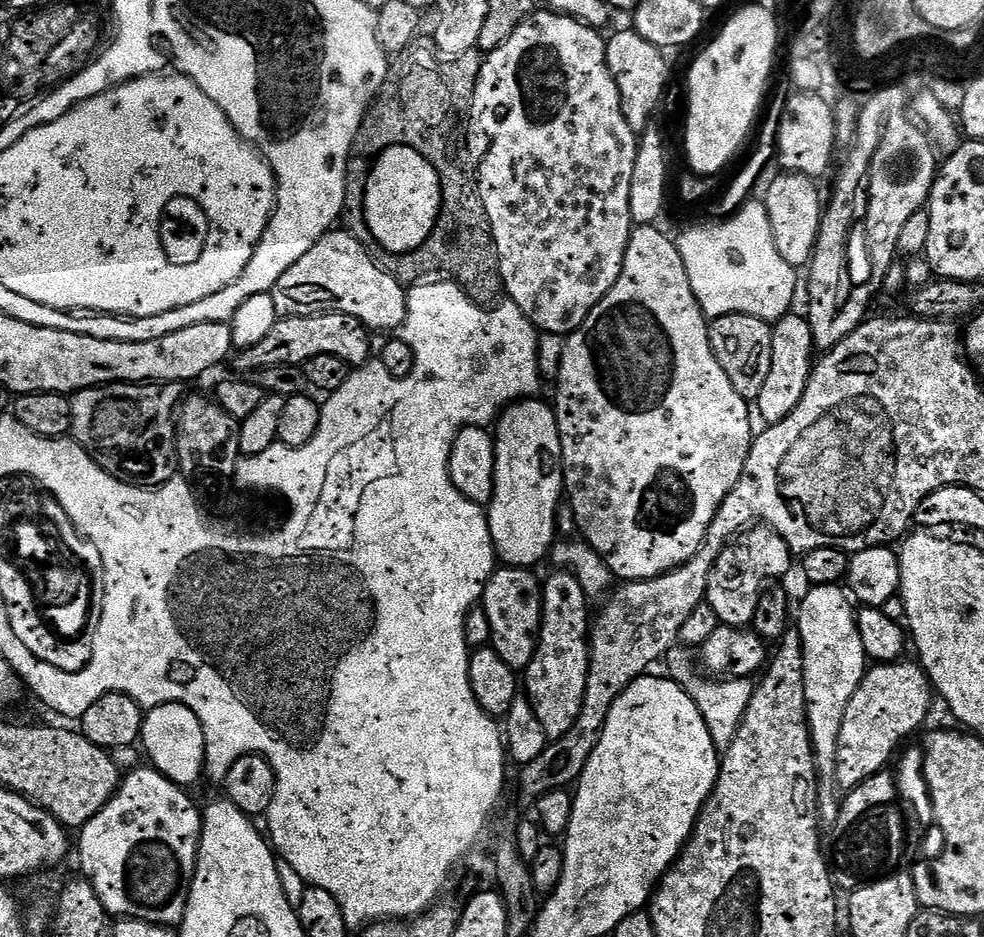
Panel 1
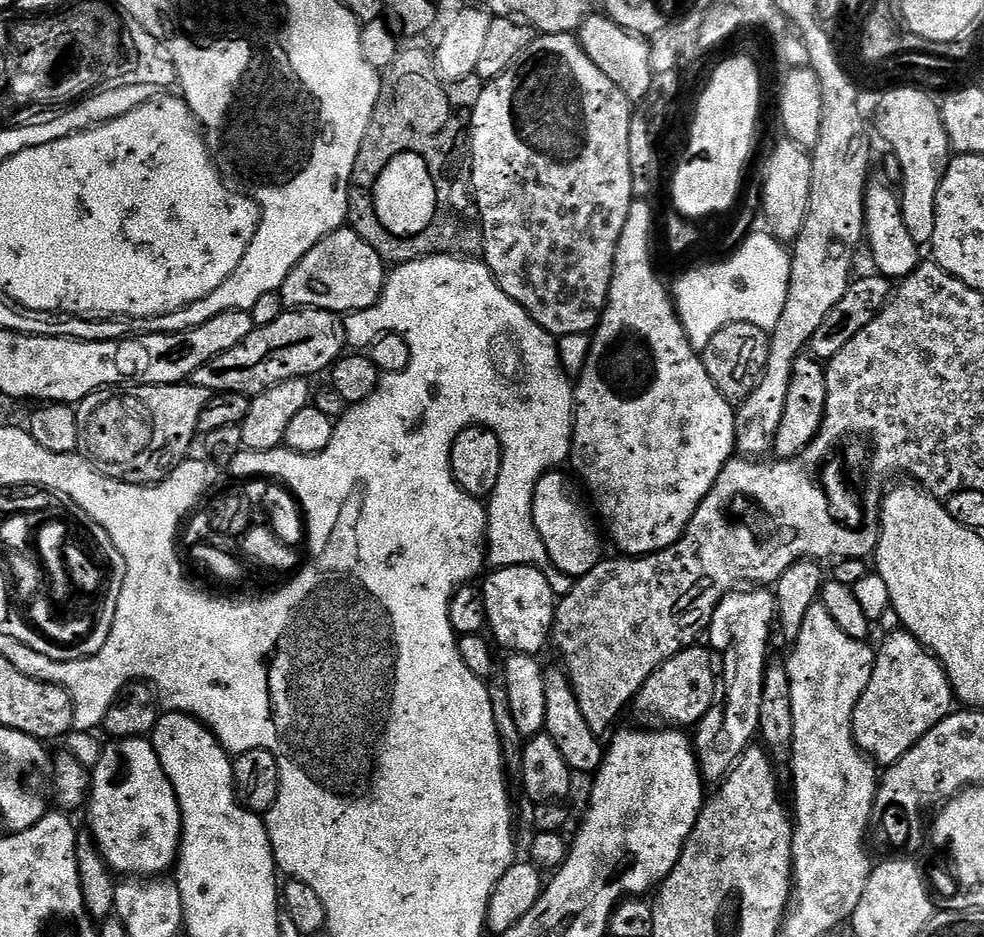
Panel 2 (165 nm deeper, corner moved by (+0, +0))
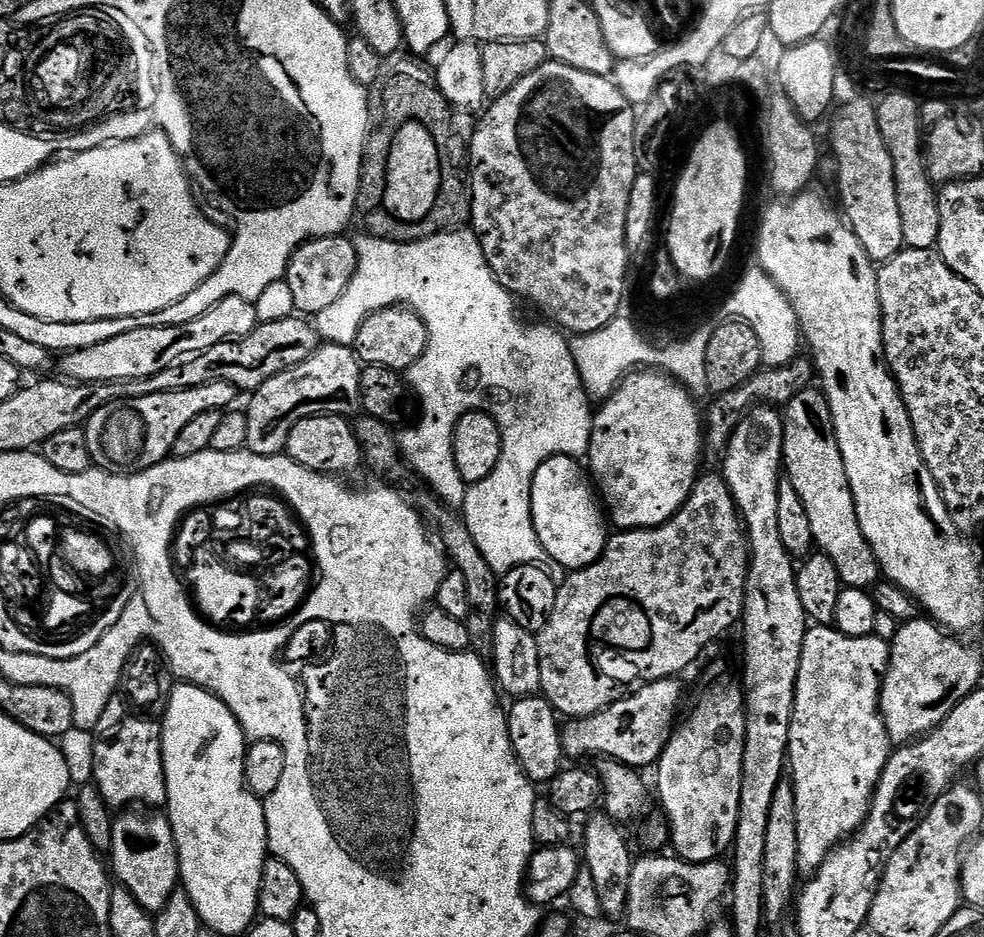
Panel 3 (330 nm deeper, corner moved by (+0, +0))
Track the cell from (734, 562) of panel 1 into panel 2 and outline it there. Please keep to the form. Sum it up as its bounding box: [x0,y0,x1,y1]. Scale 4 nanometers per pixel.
[694,586,778,782]

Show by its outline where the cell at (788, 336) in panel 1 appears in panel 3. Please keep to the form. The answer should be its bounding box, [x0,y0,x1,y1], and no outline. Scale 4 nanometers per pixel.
[784,387,882,589]

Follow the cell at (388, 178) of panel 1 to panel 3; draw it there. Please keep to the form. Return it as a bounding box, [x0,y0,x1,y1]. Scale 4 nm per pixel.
[382,122,441,223]

